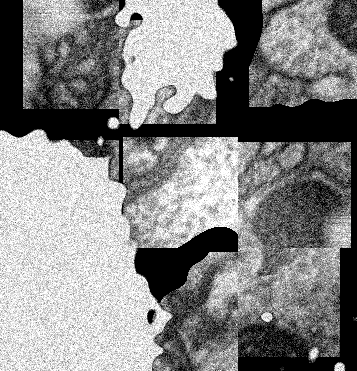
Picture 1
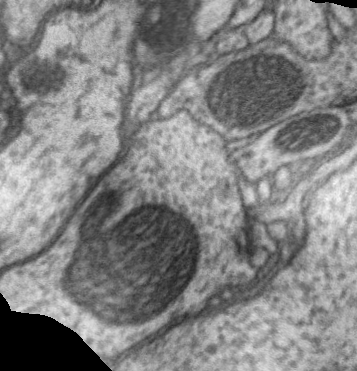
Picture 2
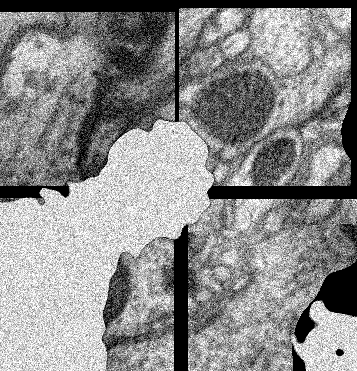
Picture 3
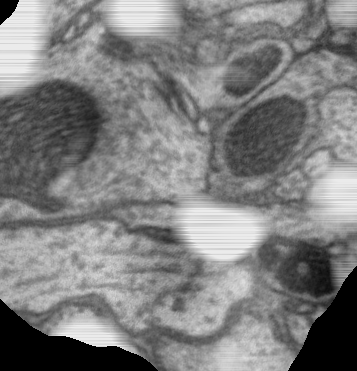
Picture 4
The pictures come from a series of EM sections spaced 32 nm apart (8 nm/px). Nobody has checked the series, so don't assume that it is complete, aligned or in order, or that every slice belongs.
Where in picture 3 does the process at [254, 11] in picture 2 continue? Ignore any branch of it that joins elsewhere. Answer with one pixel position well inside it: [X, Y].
[230, 18]

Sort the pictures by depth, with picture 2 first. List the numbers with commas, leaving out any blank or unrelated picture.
2, 1, 3, 4

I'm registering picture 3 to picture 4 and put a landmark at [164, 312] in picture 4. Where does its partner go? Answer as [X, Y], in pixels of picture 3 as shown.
[17, 87]

